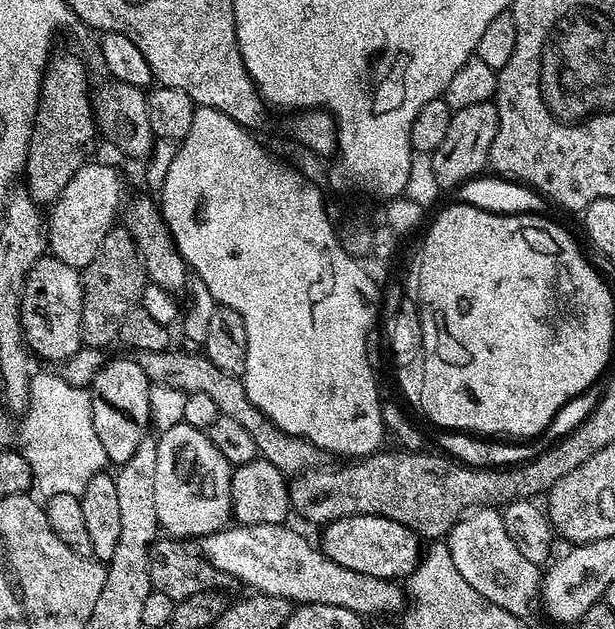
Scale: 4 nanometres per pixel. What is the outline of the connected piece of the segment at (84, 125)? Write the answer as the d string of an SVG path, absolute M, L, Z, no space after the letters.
M56 51L48 60L39 84L39 107L35 109L35 126L25 167L25 187L36 204L51 206L55 203L73 174L88 163L87 151L95 136L97 125L89 88L87 92L87 72L73 53Z

